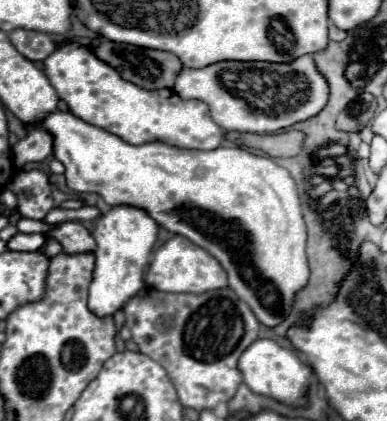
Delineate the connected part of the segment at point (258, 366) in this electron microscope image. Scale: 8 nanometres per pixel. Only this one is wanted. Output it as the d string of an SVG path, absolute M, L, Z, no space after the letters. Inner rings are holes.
M256 339L238 359L238 369L244 377L244 383L260 395L272 397L286 405L306 405L306 379L310 377L312 369L298 359L292 349L280 347L272 339Z

